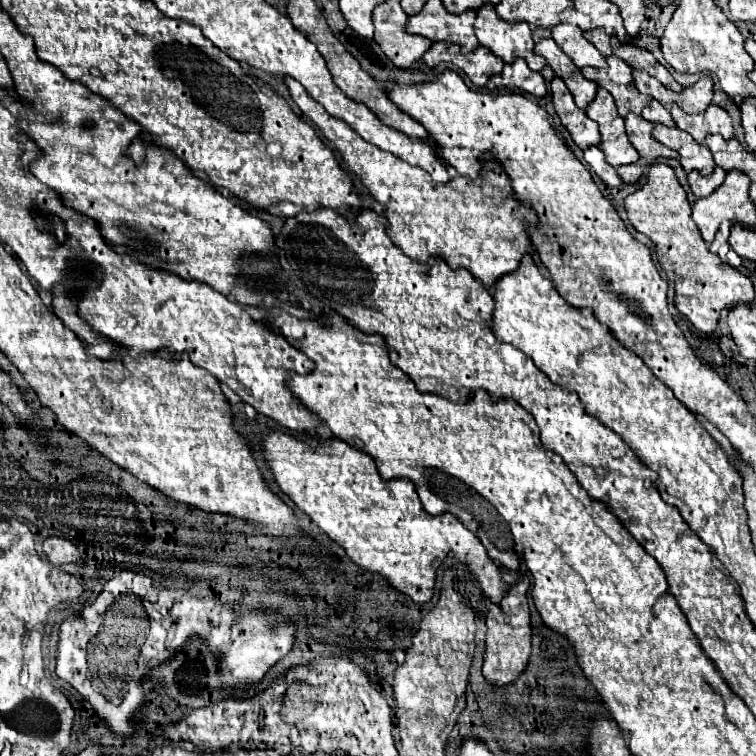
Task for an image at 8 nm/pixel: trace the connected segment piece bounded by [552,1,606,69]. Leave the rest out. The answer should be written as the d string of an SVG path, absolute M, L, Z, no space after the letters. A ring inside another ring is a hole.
M574 1L573 6L564 10L560 15L560 23L556 25L556 27L552 27L552 39L560 45L560 49L576 63L576 67L578 69L582 69L582 67L586 67L586 65L590 65L590 67L600 67L600 65L604 65L604 55L592 45L592 43L588 43L586 39L584 39L584 32L580 27L578 27L578 17L576 17L576 9L574 9Z

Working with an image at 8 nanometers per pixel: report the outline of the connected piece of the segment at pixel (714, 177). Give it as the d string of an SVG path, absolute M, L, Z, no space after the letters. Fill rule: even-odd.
M716 167L710 177L704 177L704 175L696 173L696 171L692 171L692 173L688 175L688 183L690 183L692 193L694 193L696 197L708 197L708 195L724 181L724 177L726 177L726 171L720 169L720 167Z

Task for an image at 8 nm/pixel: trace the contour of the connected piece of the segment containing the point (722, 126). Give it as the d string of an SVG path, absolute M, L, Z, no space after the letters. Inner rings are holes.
M672 105L670 113L676 121L676 127L690 133L694 137L694 141L698 141L702 145L704 145L708 133L720 133L724 139L732 139L732 135L734 135L734 127L732 127L732 119L728 115L728 111L724 111L718 105L710 105L704 113L698 113L698 115L684 113L678 105Z

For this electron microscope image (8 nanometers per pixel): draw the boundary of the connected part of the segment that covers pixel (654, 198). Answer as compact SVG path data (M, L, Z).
M654 163L650 167L644 187L626 197L626 211L634 229L654 241L658 261L676 285L676 309L686 315L698 331L712 333L718 327L720 309L726 305L754 301L754 285L750 277L724 263L716 253L710 253L700 237L696 223L690 219L688 195L670 165Z

